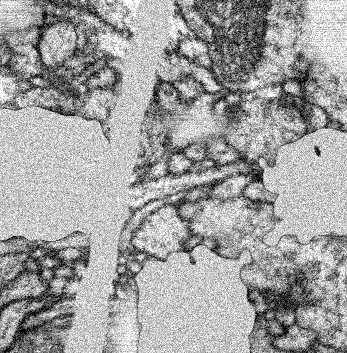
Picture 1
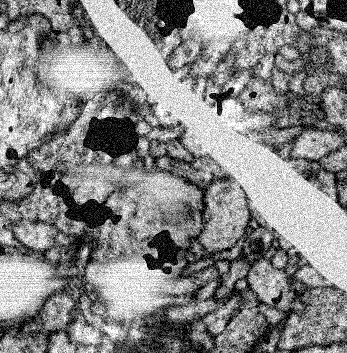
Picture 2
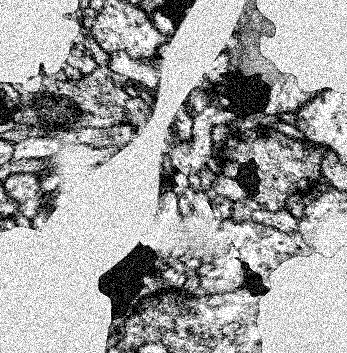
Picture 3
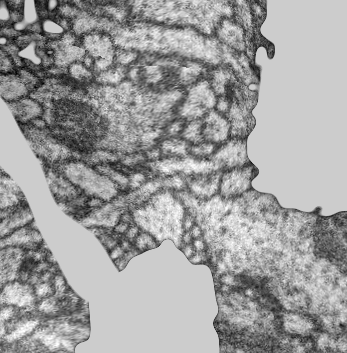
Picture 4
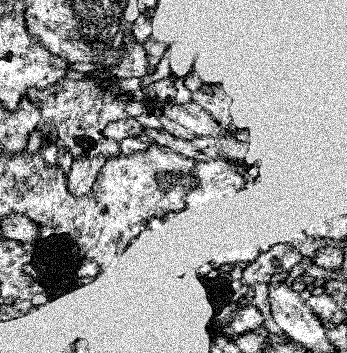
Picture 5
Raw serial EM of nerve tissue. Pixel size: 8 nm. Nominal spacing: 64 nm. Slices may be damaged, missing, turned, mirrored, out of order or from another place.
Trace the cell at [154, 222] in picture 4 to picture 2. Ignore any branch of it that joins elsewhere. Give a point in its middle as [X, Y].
[227, 218]

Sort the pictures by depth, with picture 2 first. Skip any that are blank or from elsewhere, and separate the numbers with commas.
2, 5, 3, 1, 4

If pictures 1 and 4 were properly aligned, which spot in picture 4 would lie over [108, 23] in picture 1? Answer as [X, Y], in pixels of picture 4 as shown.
[155, 22]

